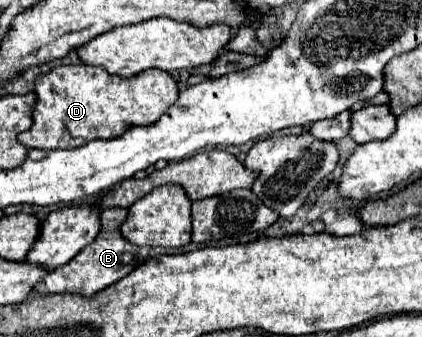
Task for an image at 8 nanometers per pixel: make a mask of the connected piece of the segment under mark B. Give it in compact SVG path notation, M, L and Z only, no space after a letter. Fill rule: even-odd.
M109 208L101 212L101 230L97 234L97 238L83 248L71 262L67 262L67 266L61 266L59 270L53 270L51 274L45 276L45 280L41 280L39 284L33 286L35 294L55 294L55 292L77 292L83 296L95 294L99 290L103 290L105 286L115 284L117 280L121 280L123 276L127 276L131 270L135 270L135 266L143 264L149 258L149 246L131 246L131 242L123 242L123 236L119 234L119 226L123 224L123 218L127 218L127 210L119 210L119 208Z

